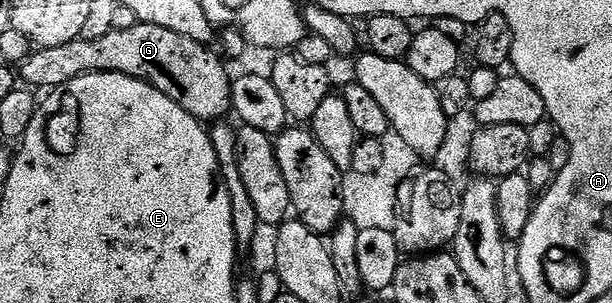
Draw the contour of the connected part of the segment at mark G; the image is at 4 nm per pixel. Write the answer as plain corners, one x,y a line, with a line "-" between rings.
138,23
126,29
114,27
107,35
103,35
94,41
78,39
62,45
47,45
37,47
19,65
19,77
26,86
49,85
56,87
65,85
71,79
75,79
84,73
108,71
111,73
123,73
128,77
137,77
141,81
147,81
159,91
163,91
179,107
183,107
190,115
196,117
202,123
216,123
226,116
233,108
233,81
225,70
226,62
220,56
209,50
210,46
203,41
196,41
179,31
173,31
162,25

